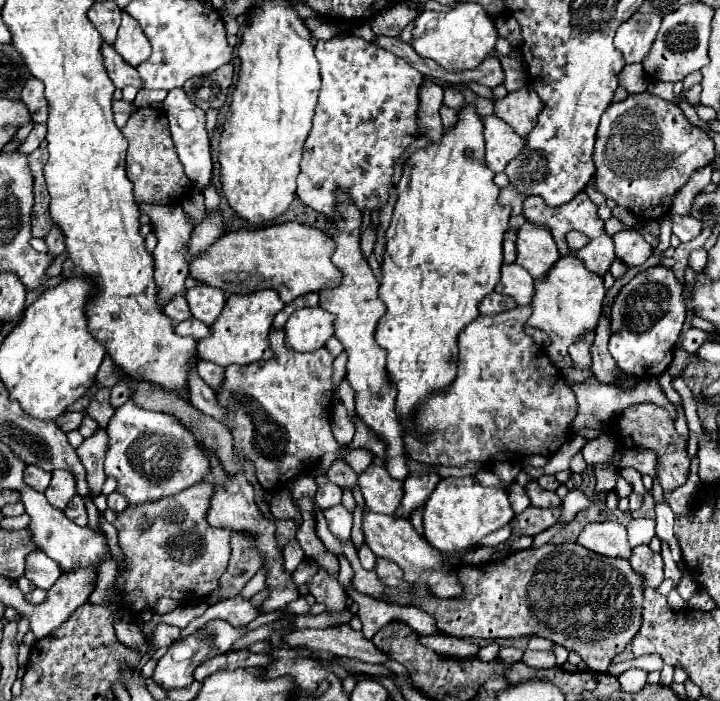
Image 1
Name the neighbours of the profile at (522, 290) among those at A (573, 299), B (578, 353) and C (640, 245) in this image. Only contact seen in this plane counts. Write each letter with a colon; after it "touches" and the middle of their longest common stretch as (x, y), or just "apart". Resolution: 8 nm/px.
A: touches (534, 292)
B: apart
C: apart

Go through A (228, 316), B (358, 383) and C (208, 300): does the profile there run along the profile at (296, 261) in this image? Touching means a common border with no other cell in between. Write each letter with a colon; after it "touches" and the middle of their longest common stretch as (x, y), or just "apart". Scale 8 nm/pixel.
A: touches (261, 289)
B: touches (334, 264)
C: touches (216, 287)

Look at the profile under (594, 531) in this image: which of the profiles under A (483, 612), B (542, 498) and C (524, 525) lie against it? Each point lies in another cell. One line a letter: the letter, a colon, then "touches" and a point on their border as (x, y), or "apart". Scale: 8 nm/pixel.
A: touches (601, 554)
B: apart
C: apart

